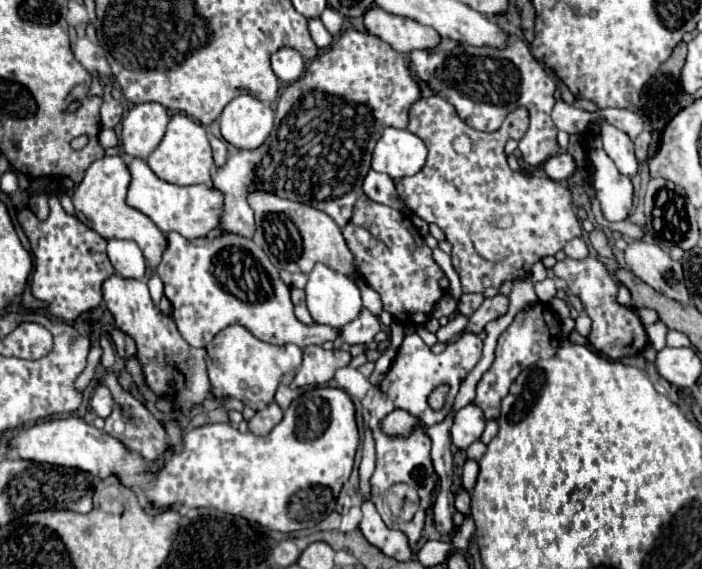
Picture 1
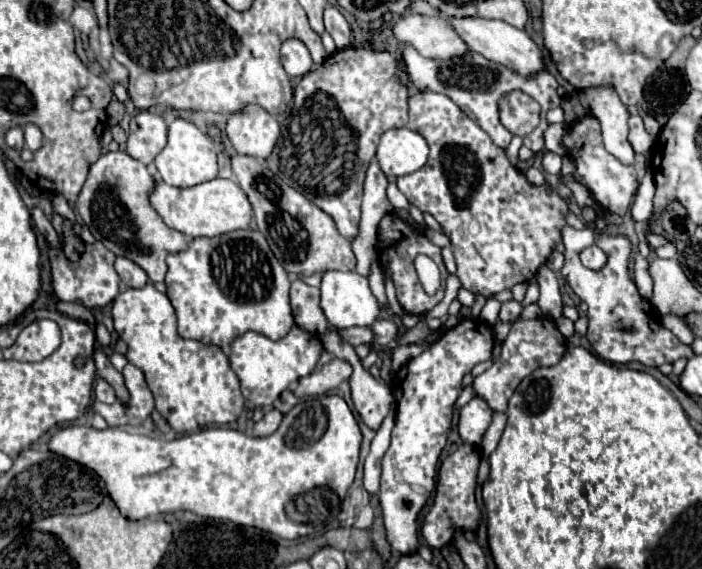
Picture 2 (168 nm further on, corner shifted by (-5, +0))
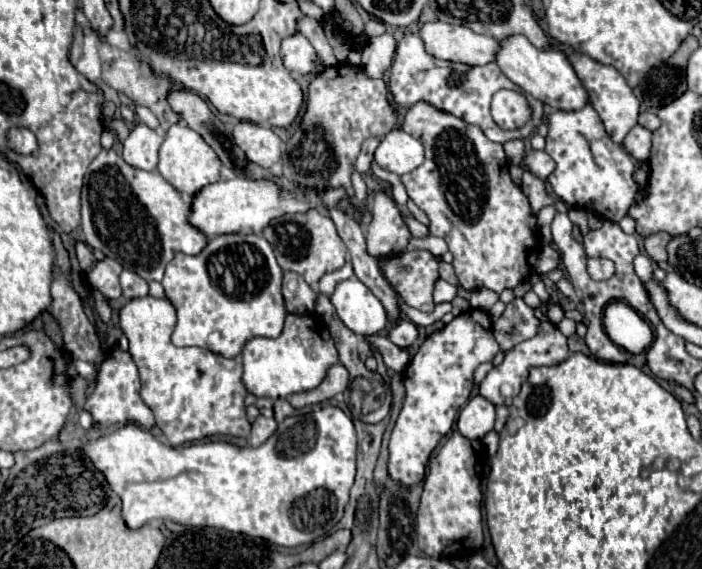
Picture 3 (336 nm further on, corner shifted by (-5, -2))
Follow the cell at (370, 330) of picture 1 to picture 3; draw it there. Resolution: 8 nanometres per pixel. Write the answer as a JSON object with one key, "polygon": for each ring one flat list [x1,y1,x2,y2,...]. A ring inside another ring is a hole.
{"polygon":[[400,320,396,326,390,328,388,338,398,346,398,348,410,348,418,340,418,328,410,320]]}

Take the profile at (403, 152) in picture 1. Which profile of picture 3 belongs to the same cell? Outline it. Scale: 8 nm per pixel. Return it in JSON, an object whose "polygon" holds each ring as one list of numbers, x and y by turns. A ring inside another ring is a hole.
{"polygon":[[400,128,390,130,374,152,374,160,390,172,406,174,424,162,424,146]]}

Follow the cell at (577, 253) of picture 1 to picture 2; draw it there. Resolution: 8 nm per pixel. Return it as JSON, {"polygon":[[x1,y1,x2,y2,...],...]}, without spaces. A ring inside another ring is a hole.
{"polygon":[[594,244,594,246,588,246,588,248,584,248,584,250,580,252,580,260,582,260,582,264,584,264,586,268,590,268,590,270,600,270,600,268,604,266,604,262,606,262,606,254]]}

